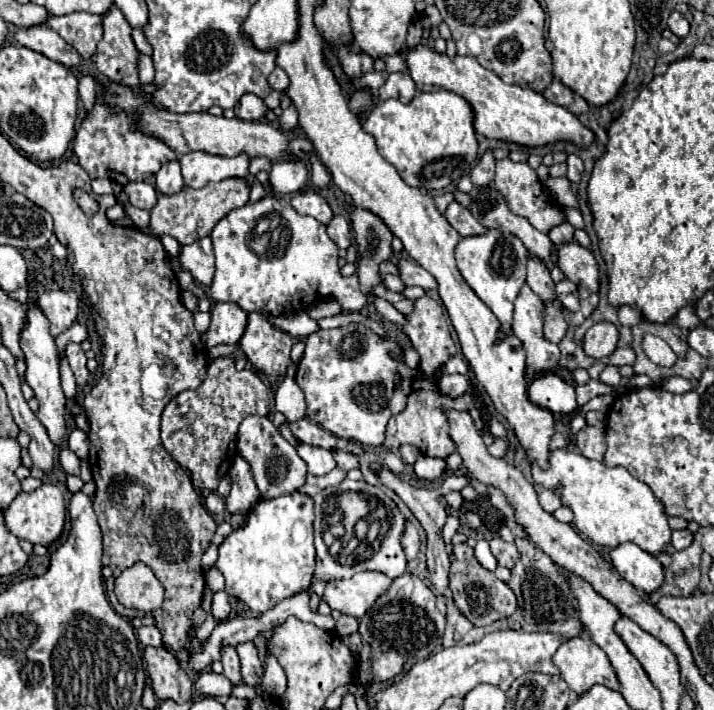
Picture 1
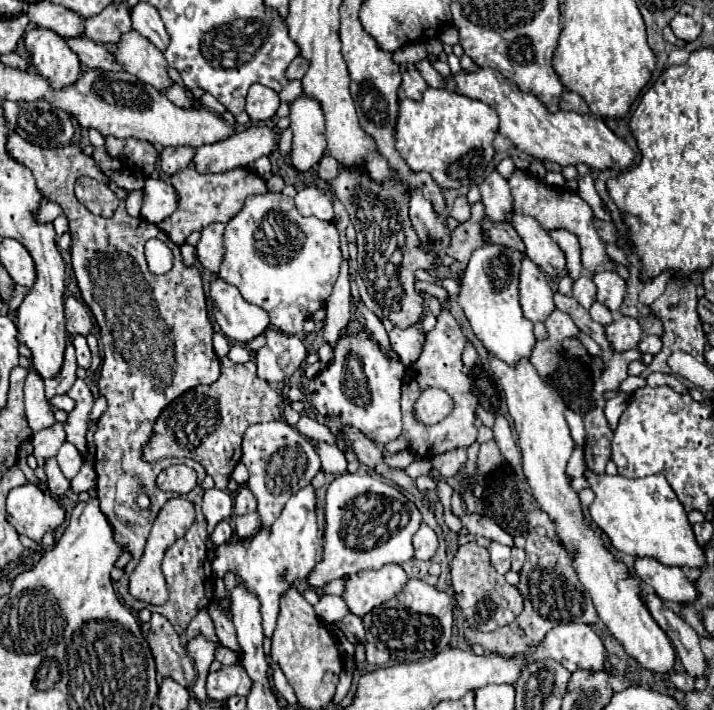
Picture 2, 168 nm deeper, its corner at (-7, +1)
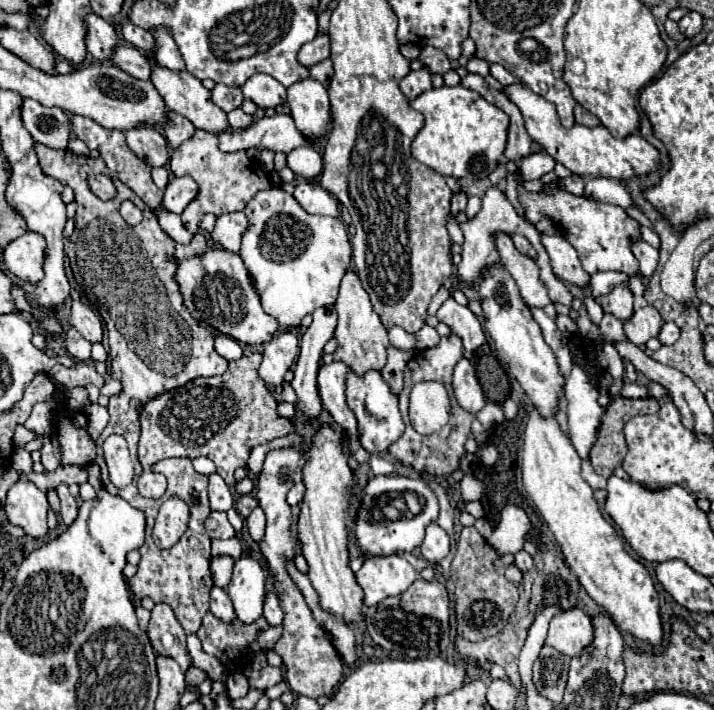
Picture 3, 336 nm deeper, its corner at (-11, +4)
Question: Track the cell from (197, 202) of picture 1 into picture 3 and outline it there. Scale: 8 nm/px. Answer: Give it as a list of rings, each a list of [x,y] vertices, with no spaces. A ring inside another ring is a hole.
[[[196,130],[192,134],[192,138],[188,138],[184,144],[180,144],[180,148],[176,148],[170,156],[170,166],[176,176],[192,176],[200,184],[198,198],[192,200],[180,214],[184,226],[192,234],[198,232],[198,226],[200,226],[200,220],[204,218],[204,214],[212,212],[212,214],[220,216],[220,214],[244,210],[244,206],[252,200],[252,196],[256,192],[270,188],[268,174],[262,170],[258,160],[250,160],[246,156],[246,152],[234,152],[234,154],[220,152],[216,134],[210,134],[206,130]]]

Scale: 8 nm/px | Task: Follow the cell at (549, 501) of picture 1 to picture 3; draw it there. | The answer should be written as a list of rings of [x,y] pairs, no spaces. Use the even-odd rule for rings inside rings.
[[[572,364],[570,376],[566,380],[566,400],[568,400],[568,430],[570,440],[580,454],[580,458],[588,458],[592,444],[596,442],[596,434],[600,428],[602,408],[598,404],[598,388],[590,384],[586,372]]]

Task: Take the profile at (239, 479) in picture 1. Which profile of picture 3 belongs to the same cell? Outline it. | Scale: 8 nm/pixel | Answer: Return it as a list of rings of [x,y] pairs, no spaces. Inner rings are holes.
[[[252,494],[240,496],[240,498],[236,500],[236,510],[238,510],[238,514],[240,514],[242,518],[248,518],[250,512],[252,512],[256,506],[258,506],[258,500],[256,500]]]

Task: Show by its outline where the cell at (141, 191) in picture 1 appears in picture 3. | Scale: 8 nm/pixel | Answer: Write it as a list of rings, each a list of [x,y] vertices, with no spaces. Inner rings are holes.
[[[190,176],[172,178],[164,190],[162,208],[182,214],[182,210],[196,198],[196,192],[198,192],[198,184]]]

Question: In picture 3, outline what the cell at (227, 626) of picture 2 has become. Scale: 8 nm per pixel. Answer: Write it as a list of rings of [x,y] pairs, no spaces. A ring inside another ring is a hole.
[[[218,586],[212,588],[212,592],[210,592],[210,612],[224,622],[234,620],[236,612],[234,612],[232,600],[228,600],[228,592],[224,592],[224,588],[218,588]]]

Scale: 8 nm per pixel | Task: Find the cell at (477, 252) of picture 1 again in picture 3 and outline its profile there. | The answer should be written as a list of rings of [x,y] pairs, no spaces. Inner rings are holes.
[[[496,264],[486,272],[484,280],[480,280],[476,288],[480,296],[484,296],[482,300],[482,308],[486,316],[484,324],[496,342],[498,358],[506,362],[510,374],[520,382],[520,386],[524,388],[530,402],[538,408],[538,412],[542,416],[556,416],[560,394],[564,392],[566,380],[560,374],[560,366],[556,362],[554,352],[544,342],[540,326],[536,324],[532,312],[524,304],[514,278],[500,264]]]

